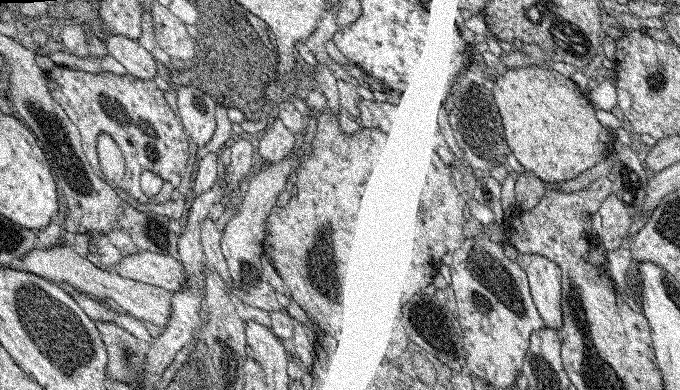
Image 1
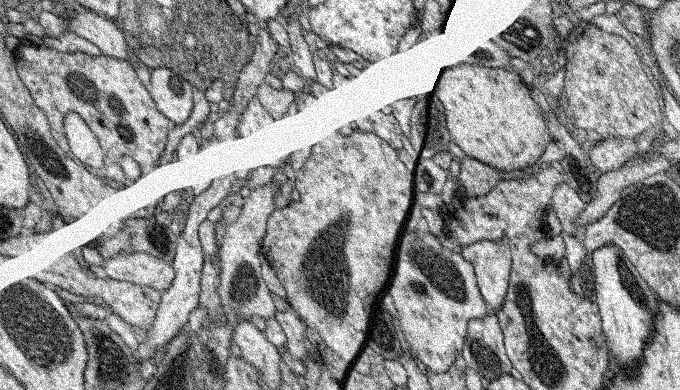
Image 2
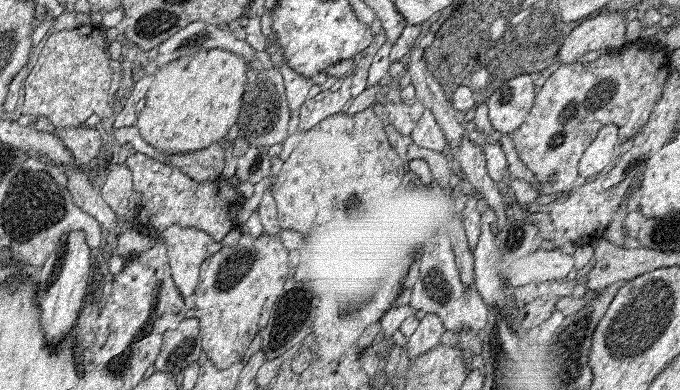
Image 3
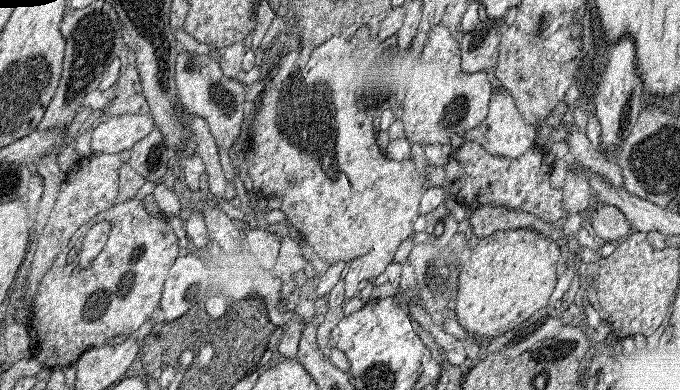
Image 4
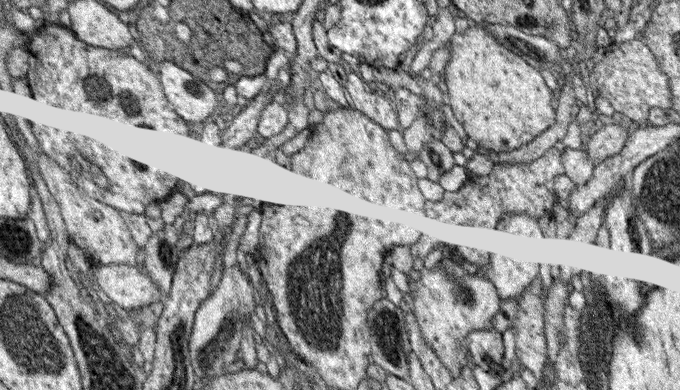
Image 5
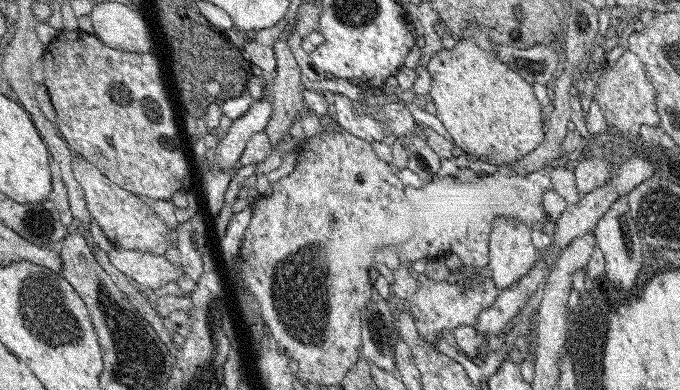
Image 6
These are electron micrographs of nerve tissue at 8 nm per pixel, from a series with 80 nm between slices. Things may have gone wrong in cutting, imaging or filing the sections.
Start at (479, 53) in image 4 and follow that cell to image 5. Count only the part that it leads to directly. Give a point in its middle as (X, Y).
(487, 347)

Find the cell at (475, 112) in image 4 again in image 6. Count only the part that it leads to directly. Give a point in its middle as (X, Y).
(440, 307)

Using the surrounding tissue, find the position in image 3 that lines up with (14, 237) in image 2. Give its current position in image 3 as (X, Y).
(655, 248)

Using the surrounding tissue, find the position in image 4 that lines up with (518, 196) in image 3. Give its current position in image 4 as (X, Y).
(164, 197)

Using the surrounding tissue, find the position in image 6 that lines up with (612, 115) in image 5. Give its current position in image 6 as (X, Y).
(601, 134)

